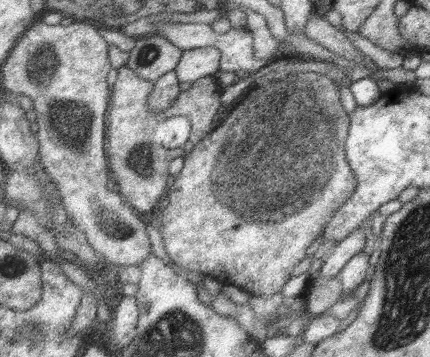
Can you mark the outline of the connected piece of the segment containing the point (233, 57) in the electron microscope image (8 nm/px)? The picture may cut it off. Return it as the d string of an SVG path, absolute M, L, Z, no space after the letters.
M166 23L162 25L156 33L152 33L156 37L164 37L168 43L172 43L176 49L180 51L190 51L190 49L202 49L202 47L216 47L220 51L220 69L222 71L232 71L232 73L238 73L238 71L248 71L250 73L256 73L258 69L274 63L278 57L276 55L268 55L268 57L256 57L254 55L254 49L252 49L252 35L248 33L246 27L232 27L226 31L226 33L216 33L212 29L212 25L208 23Z

